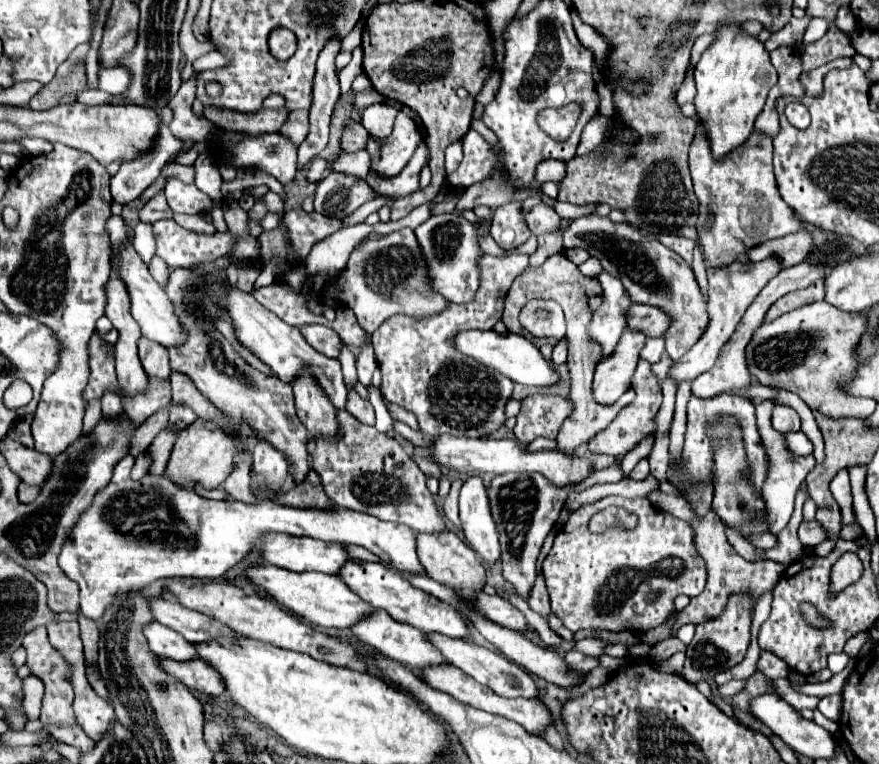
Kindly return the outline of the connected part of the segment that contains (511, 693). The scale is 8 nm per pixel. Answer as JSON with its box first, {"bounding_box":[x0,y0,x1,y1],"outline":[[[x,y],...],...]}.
{"bounding_box":[426,634,538,698],"outline":[[[426,634],[426,638],[432,642],[432,646],[438,646],[442,656],[446,656],[446,660],[450,664],[458,666],[468,676],[472,676],[476,682],[488,686],[496,694],[506,696],[506,698],[518,698],[518,696],[520,698],[536,698],[538,696],[538,690],[536,690],[530,674],[524,668],[520,668],[518,664],[510,662],[508,658],[504,658],[504,656],[484,648],[484,646],[478,646],[478,644],[472,644],[468,640],[462,640],[462,638],[446,638],[444,634]]]}

